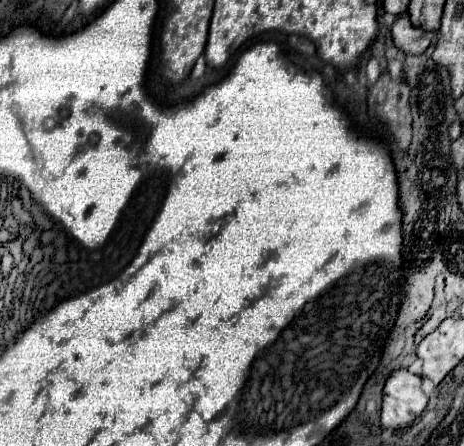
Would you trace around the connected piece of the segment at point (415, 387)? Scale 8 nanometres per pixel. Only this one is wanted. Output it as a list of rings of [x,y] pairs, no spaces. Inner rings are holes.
[[[408,369],[394,371],[384,387],[382,403],[382,429],[406,429],[428,405],[422,393],[422,377],[412,375]]]

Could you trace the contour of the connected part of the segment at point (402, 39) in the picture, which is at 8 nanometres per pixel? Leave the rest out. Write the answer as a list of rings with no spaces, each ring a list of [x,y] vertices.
[[[402,13],[396,17],[394,25],[392,25],[392,39],[394,39],[394,45],[404,51],[406,55],[420,55],[424,53],[432,39],[434,39],[434,31],[426,31],[426,29],[420,29],[420,27],[414,27],[408,13]]]

